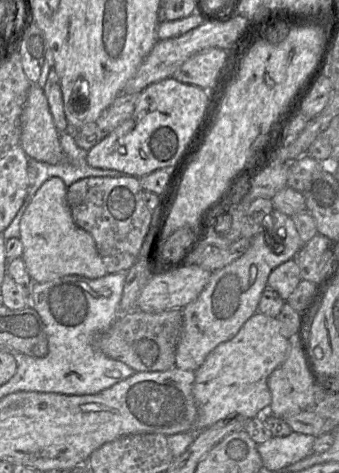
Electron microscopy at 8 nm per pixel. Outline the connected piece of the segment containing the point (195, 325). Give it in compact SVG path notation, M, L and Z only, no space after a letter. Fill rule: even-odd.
M273 210L269 228L251 238L249 249L237 260L212 272L210 279L193 302L183 310L183 324L176 348L175 367L196 371L219 344L232 339L257 311L273 269L295 258L304 243L290 216Z

